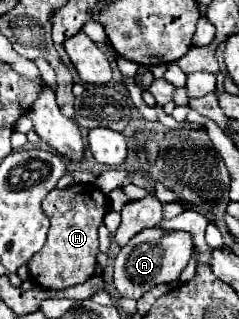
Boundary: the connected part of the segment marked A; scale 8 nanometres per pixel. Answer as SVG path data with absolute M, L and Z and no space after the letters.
M144 229L124 245L114 261L114 287L120 297L140 299L146 291L158 283L172 283L180 277L192 253L192 237L186 231L164 231L164 229Z

